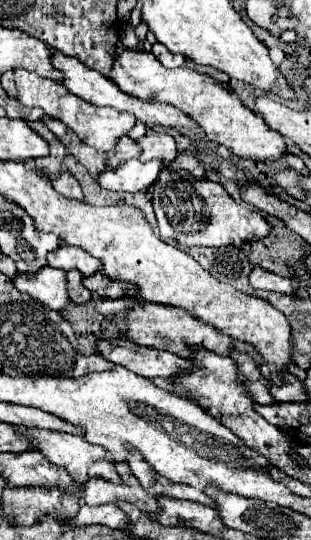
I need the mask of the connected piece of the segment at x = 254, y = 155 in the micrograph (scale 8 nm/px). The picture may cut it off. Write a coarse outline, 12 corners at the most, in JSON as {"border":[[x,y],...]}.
{"border":[[116,49],[110,79],[178,107],[234,155],[274,163],[284,137],[230,87]]}

